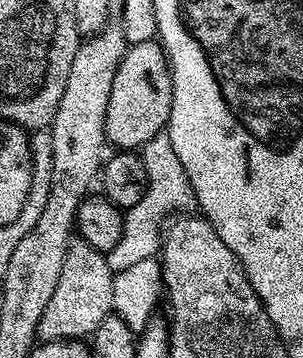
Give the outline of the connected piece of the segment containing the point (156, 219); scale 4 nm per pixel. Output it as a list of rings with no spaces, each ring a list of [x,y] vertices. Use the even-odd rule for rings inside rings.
[[[168,133],[157,134],[147,140],[145,146],[139,150],[143,164],[147,168],[147,188],[130,210],[124,211],[123,234],[115,248],[105,254],[107,264],[114,274],[123,269],[133,267],[134,263],[141,263],[148,258],[157,258],[163,241],[163,227],[174,216],[189,216],[198,209],[197,197],[191,188],[191,180],[187,180],[187,172],[175,156],[175,148],[171,145]]]

